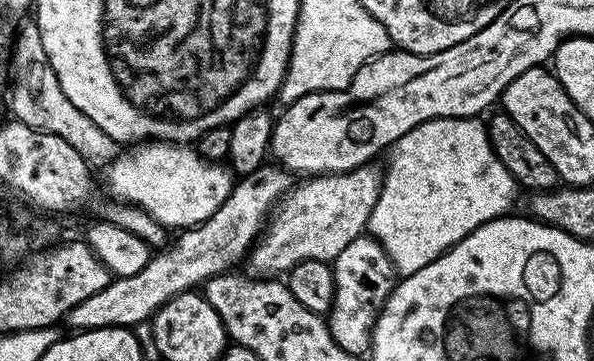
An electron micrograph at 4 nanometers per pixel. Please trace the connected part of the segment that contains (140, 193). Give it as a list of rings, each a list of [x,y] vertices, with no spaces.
[[[152,141],[138,143],[127,149],[130,149],[127,153],[126,150],[119,152],[116,160],[105,166],[109,196],[127,205],[137,205],[152,215],[152,219],[165,225],[167,230],[181,231],[192,225],[201,225],[216,212],[220,203],[224,203],[224,199],[228,199],[232,188],[231,170],[225,164],[206,161],[198,154],[197,148],[183,147],[168,141]]]

